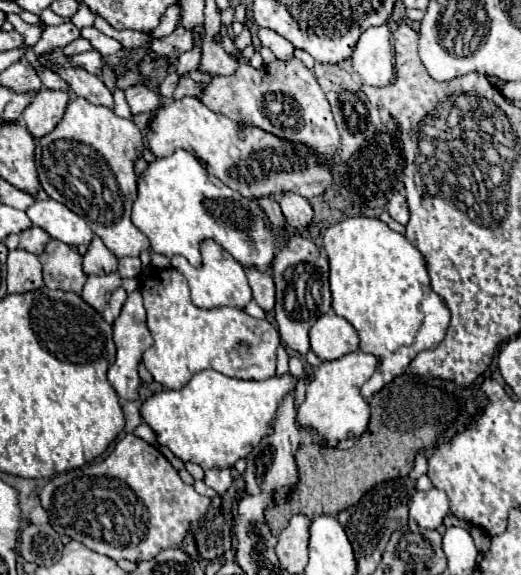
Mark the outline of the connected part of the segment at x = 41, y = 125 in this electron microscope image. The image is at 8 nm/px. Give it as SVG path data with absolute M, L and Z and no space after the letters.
M40 90L22 114L22 122L34 138L42 138L62 120L70 94L64 90Z

